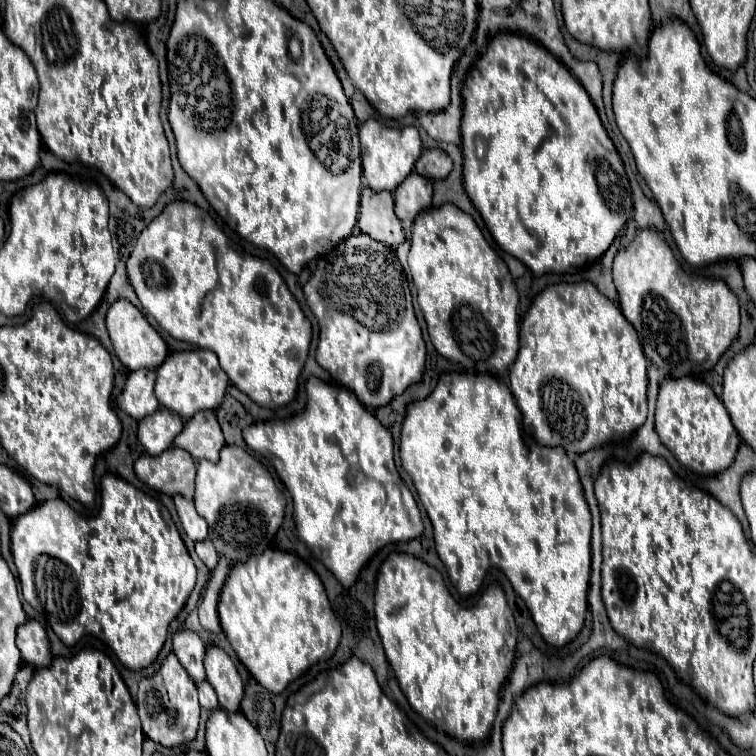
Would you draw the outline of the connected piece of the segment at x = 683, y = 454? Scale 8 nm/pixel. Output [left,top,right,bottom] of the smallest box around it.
[655,377,741,475]

